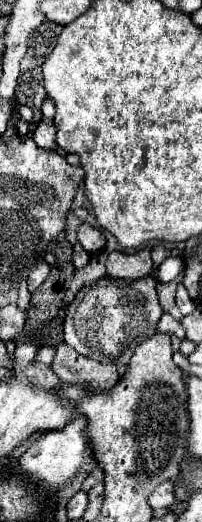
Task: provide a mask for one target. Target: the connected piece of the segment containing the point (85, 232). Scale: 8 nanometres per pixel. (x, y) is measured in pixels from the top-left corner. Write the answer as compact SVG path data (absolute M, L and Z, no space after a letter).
M82 224L82 226L78 228L78 242L82 244L82 248L84 248L86 252L94 254L94 252L98 252L98 250L104 248L106 238L104 238L104 234L102 234L98 228L88 226L88 224Z

